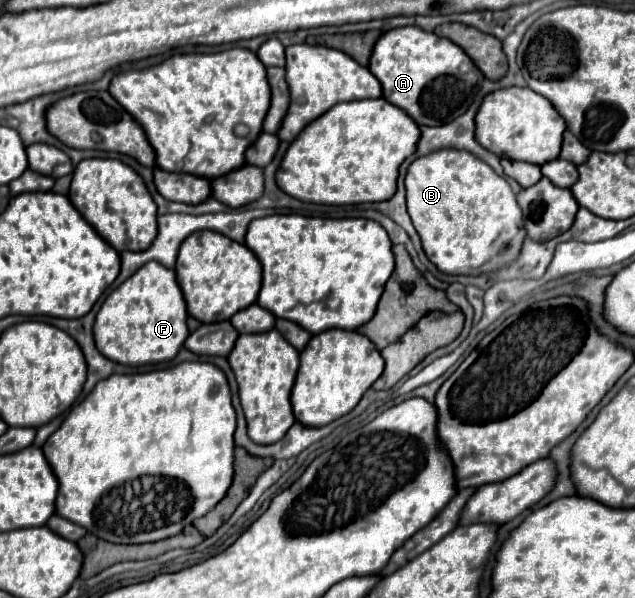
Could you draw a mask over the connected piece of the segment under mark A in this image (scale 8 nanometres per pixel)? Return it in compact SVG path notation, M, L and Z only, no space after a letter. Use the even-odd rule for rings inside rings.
M404 26L380 36L372 50L368 68L380 80L382 94L390 104L402 108L416 122L420 118L420 124L424 126L442 126L464 114L464 96L468 108L482 78L480 70L476 70L472 60L462 52L464 50L454 46L448 38L424 32L418 26Z

